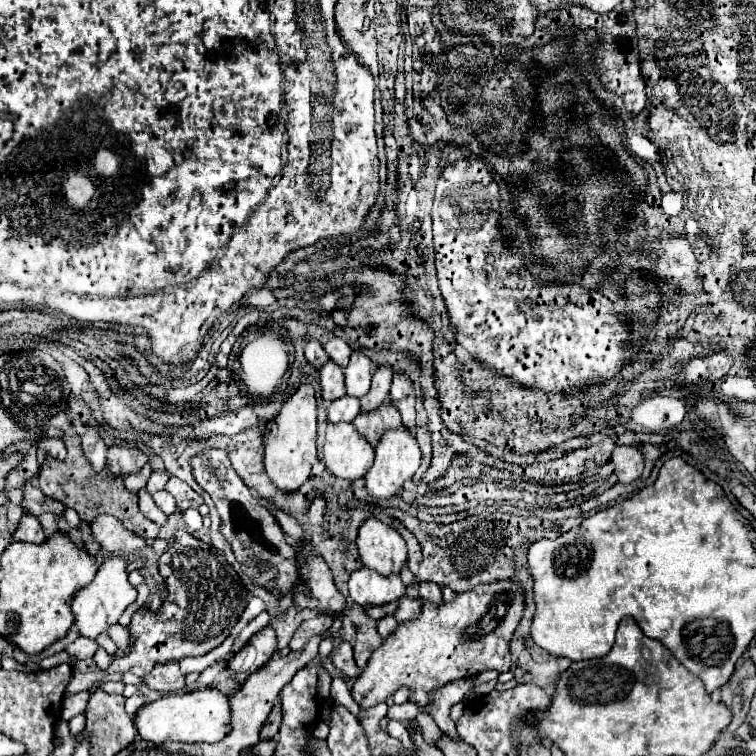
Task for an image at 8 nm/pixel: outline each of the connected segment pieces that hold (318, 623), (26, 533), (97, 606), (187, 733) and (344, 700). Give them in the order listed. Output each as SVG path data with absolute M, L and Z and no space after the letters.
M318 614L318 616L314 616L314 618L310 618L310 620L304 620L302 626L294 632L292 640L288 642L288 648L290 648L290 650L302 650L312 636L324 634L324 632L332 626L332 622L334 622L334 620L332 620L328 614Z
M26 514L26 516L22 516L18 530L14 532L14 540L16 542L30 542L30 544L44 544L46 536L42 532L40 522L32 514Z
M110 558L106 560L94 580L82 588L74 600L72 600L72 614L74 614L74 624L78 626L78 634L86 636L90 640L96 640L102 632L106 632L112 624L118 622L122 612L136 600L136 588L128 582L126 574L126 560L124 558Z
M202 688L188 694L168 694L158 698L150 704L144 704L134 714L134 726L142 740L154 744L168 744L168 742L218 742L230 730L230 706L228 696L218 692L216 688Z
M336 677L331 684L331 699L335 704L345 706L352 714L358 717L360 708L352 698L350 690L343 677Z

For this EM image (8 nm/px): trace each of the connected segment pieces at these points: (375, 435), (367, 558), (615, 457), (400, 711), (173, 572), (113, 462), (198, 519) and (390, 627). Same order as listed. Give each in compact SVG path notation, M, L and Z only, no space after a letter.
M386 400L386 404L378 408L378 412L360 412L354 418L354 426L370 446L376 446L386 430L396 430L400 426L398 410L390 404L390 400Z
M376 518L366 520L358 532L358 550L362 564L376 570L382 576L400 574L408 562L404 538L388 524Z
M618 446L612 452L610 462L614 464L614 476L620 484L634 482L644 468L644 458L634 446Z
M409 701L402 705L393 704L388 709L387 717L390 720L398 720L400 722L405 722L406 720L409 721L411 719L415 719L419 710L427 713L428 707L419 707L418 705Z
M176 530L172 544L158 560L158 572L162 578L166 578L164 582L168 588L168 598L156 612L152 612L148 606L142 606L132 616L130 636L134 638L134 646L130 652L122 658L116 658L104 671L94 666L92 658L80 660L80 664L74 666L74 676L66 688L66 696L92 690L100 678L118 671L146 676L156 664L180 662L184 656L208 654L230 636L230 630L248 604L248 590L220 550L208 546L184 530Z
M112 446L106 456L106 468L110 470L110 478L128 478L142 470L148 462L148 456L132 446Z
M186 510L182 516L184 516L184 522L190 530L200 530L202 528L202 516L200 516L198 510Z
M386 616L386 618L378 620L378 624L376 624L378 634L380 634L382 638L388 638L388 636L390 636L390 634L396 630L396 626L398 626L398 622L394 620L394 616Z

